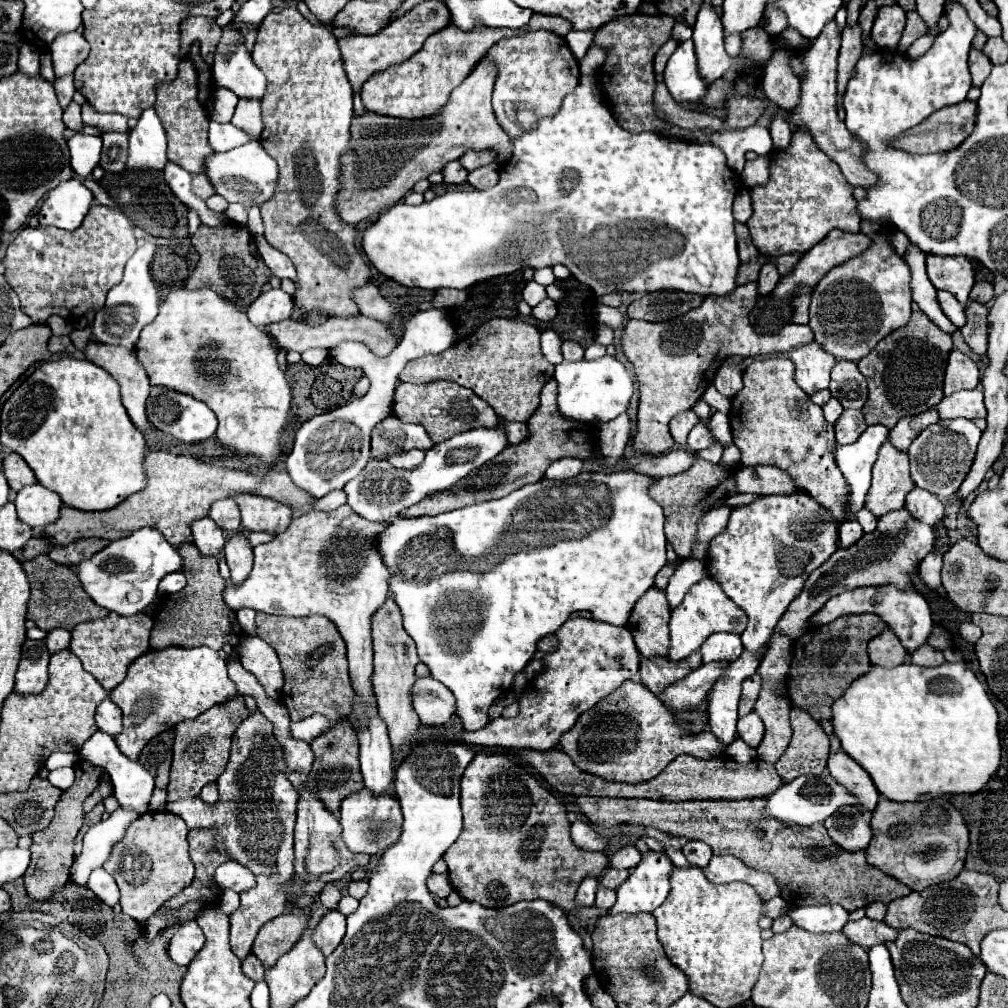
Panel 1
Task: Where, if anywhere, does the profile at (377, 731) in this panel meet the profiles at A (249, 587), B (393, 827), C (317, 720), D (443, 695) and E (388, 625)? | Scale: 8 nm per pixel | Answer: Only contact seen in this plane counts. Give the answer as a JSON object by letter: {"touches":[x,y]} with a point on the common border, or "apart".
{"A":{"touches":[367,719]},"B":{"touches":[375,795]},"C":"apart","D":"apart","E":{"touches":[386,731]}}

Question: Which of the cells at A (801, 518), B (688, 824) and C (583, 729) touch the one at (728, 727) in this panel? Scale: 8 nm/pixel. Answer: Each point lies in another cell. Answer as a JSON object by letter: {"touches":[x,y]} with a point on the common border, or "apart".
{"A":{"touches":[751,652]},"B":"apart","C":{"touches":[716,736]}}

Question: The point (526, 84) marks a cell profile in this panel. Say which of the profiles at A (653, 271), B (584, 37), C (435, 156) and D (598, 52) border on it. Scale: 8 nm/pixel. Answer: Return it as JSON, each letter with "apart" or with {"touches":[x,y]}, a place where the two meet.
{"A":{"touches":[548,115]},"B":{"touches":[571,49]},"C":{"touches":[491,97]},"D":{"touches":[579,68]}}

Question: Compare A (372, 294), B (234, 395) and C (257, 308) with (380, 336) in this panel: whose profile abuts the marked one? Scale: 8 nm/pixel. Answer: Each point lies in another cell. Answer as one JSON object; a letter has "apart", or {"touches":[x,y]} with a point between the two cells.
{"A":{"touches":[374,318]},"B":{"touches":[271,338]},"C":{"touches":[276,322]}}

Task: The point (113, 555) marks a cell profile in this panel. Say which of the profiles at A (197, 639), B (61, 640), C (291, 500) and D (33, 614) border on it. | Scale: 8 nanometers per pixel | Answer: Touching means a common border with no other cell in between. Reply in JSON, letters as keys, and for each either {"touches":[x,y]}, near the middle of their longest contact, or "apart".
{"A":{"touches":[180,557]},"B":"apart","C":{"touches":[151,528]},"D":{"touches":[87,593]}}

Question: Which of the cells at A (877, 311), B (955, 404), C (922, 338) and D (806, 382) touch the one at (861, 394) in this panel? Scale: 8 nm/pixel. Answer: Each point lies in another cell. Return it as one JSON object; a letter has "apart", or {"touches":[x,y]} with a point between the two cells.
{"A":{"touches":[847,360]},"B":"apart","C":{"touches":[867,384]},"D":{"touches":[830,374]}}

